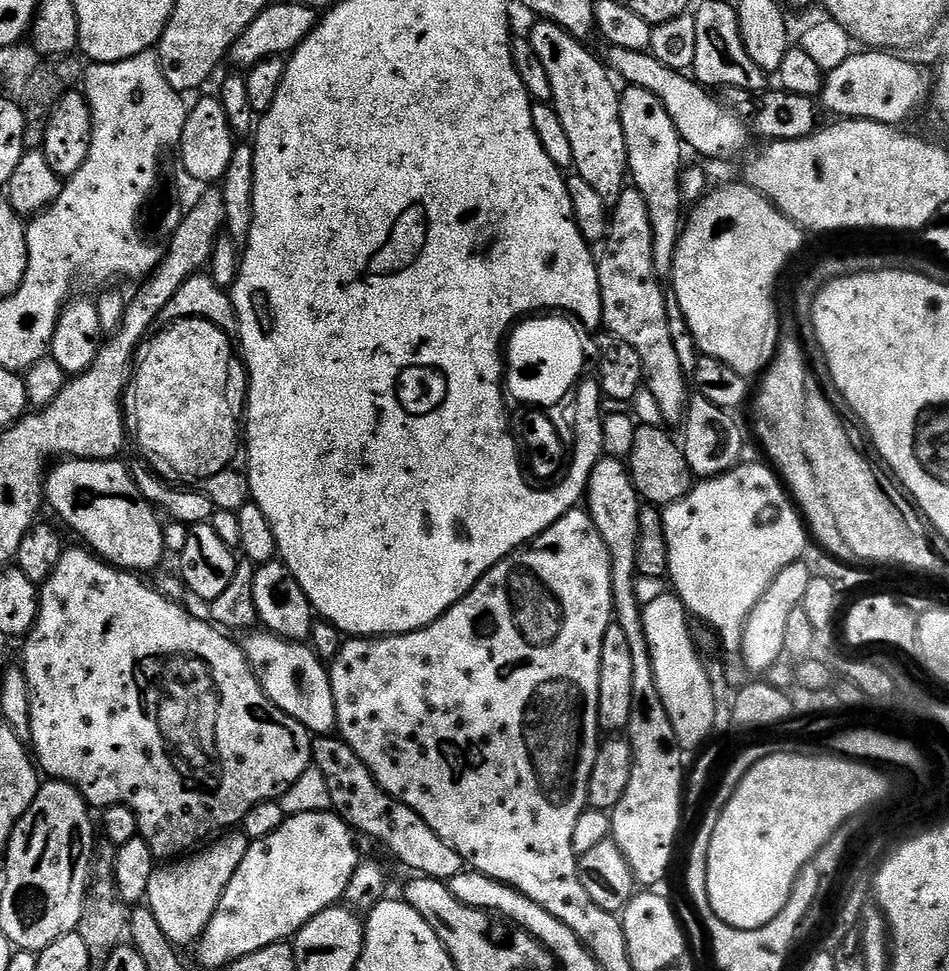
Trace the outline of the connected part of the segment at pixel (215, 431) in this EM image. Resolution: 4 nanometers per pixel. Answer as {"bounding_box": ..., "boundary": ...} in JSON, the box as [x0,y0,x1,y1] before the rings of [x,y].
{"bounding_box":[122,320,248,482],"boundary":[[[177,320],[158,332],[149,335],[136,349],[134,367],[122,401],[124,423],[131,439],[132,436],[136,439],[142,451],[149,452],[178,475],[203,482],[235,461],[232,459],[236,456],[236,439],[242,436],[248,373],[241,357],[232,353],[233,337],[210,322]]]}

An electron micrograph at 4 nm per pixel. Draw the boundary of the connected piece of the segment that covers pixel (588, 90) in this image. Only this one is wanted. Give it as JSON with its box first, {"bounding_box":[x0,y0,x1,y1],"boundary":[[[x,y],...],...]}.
{"bounding_box":[526,20,629,202],"boundary":[[[549,20],[536,22],[532,33],[527,33],[526,39],[534,46],[534,54],[538,54],[538,59],[546,70],[546,78],[550,78],[552,87],[550,103],[556,109],[558,118],[562,118],[562,127],[570,137],[570,147],[574,149],[572,163],[575,175],[590,182],[592,189],[602,194],[604,201],[615,202],[624,193],[629,171],[626,138],[622,134],[620,121],[620,92],[612,85],[613,77],[609,69],[602,63],[601,57],[599,60],[594,53],[587,52],[584,49],[587,47],[581,41],[575,40],[569,32],[562,30],[557,24],[551,24]]]}

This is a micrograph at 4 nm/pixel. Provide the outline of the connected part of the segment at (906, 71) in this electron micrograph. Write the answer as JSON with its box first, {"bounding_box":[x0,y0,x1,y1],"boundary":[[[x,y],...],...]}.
{"bounding_box":[818,50,932,126],"boundary":[[[860,50],[842,66],[838,66],[833,72],[827,73],[824,77],[824,88],[820,91],[818,100],[828,112],[833,112],[833,117],[847,118],[850,120],[873,120],[893,126],[903,125],[903,120],[908,120],[916,112],[919,104],[927,105],[932,90],[932,76],[929,73],[920,72],[916,64],[903,60],[903,55],[893,54],[888,50]]]}

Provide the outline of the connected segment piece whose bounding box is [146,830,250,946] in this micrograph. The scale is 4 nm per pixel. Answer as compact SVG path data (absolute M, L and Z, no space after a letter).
M232 830L201 847L191 858L180 858L175 862L153 867L146 906L158 918L162 934L166 934L172 945L192 946L199 941L210 918L214 918L214 910L218 910L218 902L226 886L230 886L230 878L234 878L234 870L242 863L242 858L246 858L249 843L243 831Z

